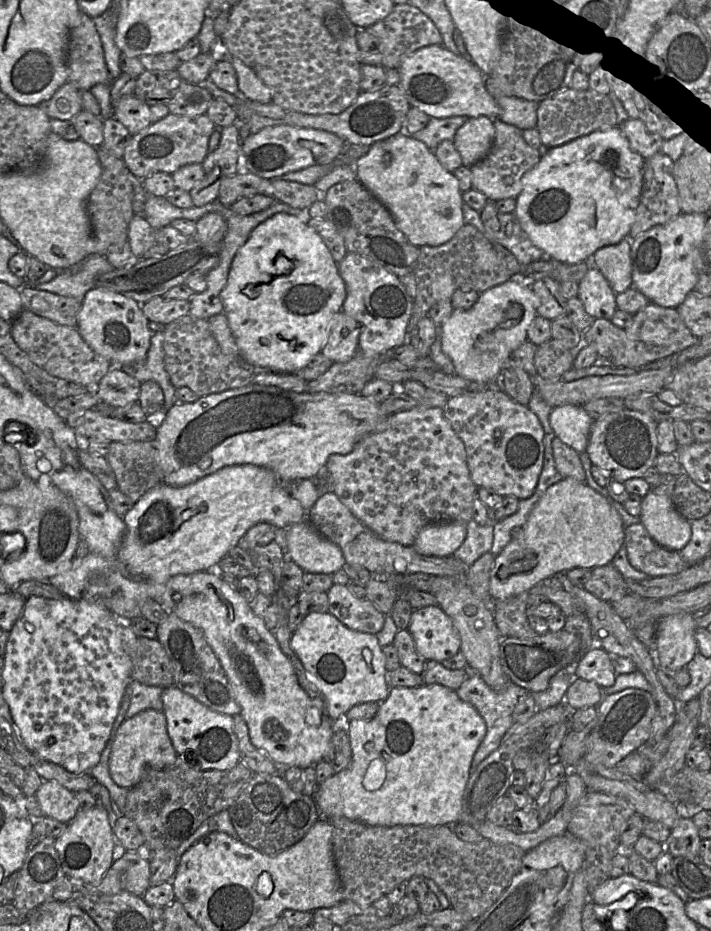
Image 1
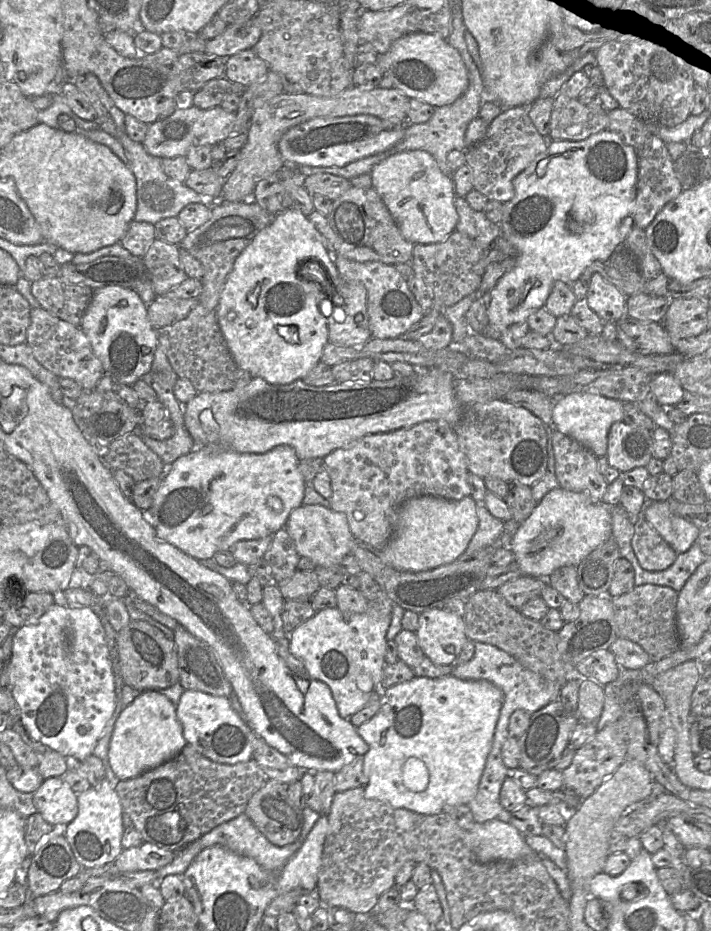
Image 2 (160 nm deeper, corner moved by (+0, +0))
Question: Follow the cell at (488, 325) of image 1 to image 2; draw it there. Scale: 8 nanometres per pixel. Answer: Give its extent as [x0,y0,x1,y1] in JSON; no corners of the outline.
[481,130,637,340]

